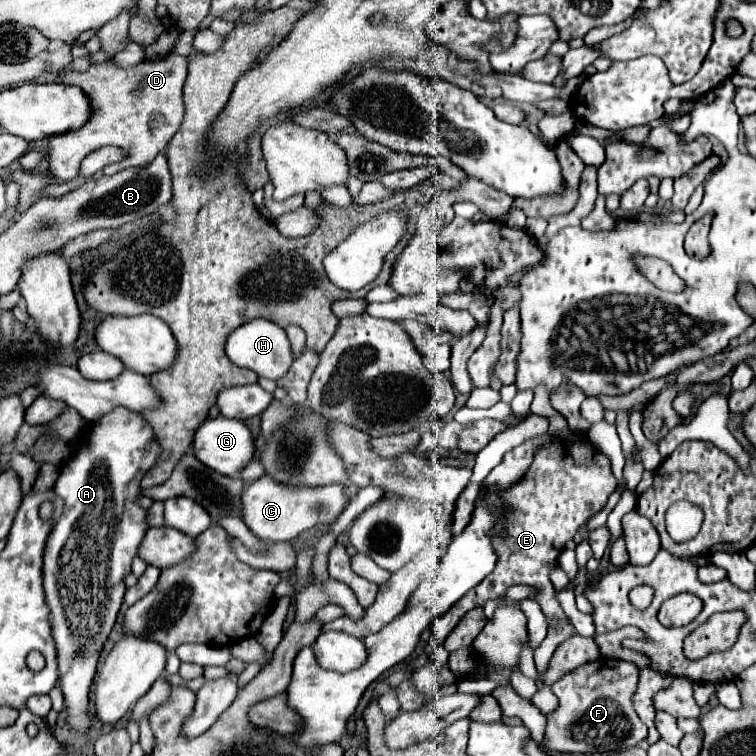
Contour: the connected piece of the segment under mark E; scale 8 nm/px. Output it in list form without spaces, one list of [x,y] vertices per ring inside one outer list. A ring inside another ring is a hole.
[[[580,436],[566,438],[566,442],[560,440],[560,444],[556,440],[550,448],[538,452],[526,480],[506,492],[506,502],[512,506],[512,512],[502,518],[502,532],[506,540],[498,542],[498,568],[494,568],[494,572],[486,576],[486,580],[482,580],[474,592],[468,592],[462,600],[458,600],[450,612],[432,622],[432,636],[444,644],[450,630],[468,610],[484,606],[488,600],[502,600],[504,590],[512,584],[530,584],[540,590],[540,594],[534,598],[542,604],[548,624],[566,620],[566,614],[554,596],[554,586],[548,574],[556,564],[556,558],[562,554],[564,544],[572,540],[577,530],[606,506],[614,488],[616,478],[610,472],[608,456],[598,452],[592,442],[582,440]]]

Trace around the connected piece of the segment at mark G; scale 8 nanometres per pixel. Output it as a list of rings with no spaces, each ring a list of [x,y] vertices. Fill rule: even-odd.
[[[218,416],[214,420],[208,418],[194,434],[194,454],[198,456],[198,460],[202,460],[202,464],[226,476],[238,476],[238,472],[254,458],[254,450],[256,448],[252,432],[242,420],[224,418],[224,416]]]

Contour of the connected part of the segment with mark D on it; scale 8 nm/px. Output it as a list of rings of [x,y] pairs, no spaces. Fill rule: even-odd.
[[[168,54],[164,58],[142,60],[136,66],[120,68],[114,60],[92,64],[86,72],[72,68],[58,74],[60,82],[80,86],[90,100],[94,100],[94,116],[78,132],[66,132],[66,136],[52,136],[48,142],[48,170],[62,182],[70,182],[78,176],[80,162],[102,146],[116,146],[124,150],[124,158],[104,168],[104,174],[116,174],[124,168],[146,166],[162,152],[172,136],[178,132],[184,116],[182,86],[188,74],[186,56]]]

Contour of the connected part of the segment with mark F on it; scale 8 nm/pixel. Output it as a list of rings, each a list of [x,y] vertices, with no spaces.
[[[600,658],[552,684],[560,706],[548,716],[546,746],[564,754],[606,754],[638,746],[648,736],[648,728],[638,718],[632,702],[638,678],[640,670],[636,664]]]

